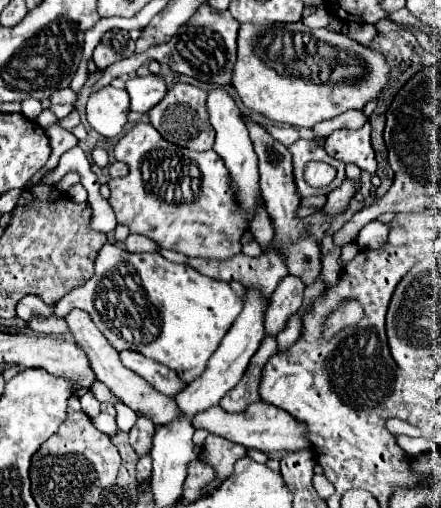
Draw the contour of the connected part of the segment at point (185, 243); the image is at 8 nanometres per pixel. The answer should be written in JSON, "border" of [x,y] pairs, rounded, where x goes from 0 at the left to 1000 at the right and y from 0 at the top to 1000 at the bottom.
{"border":[[[311,242],[256,293],[261,317],[279,317],[293,341],[247,356],[247,404],[265,423],[265,439],[288,443],[297,459],[347,470],[370,490],[392,490],[447,510],[524,510],[546,498],[546,463],[560,447],[560,423],[546,415],[537,376],[506,313],[488,297],[433,297],[374,278],[342,242]]]}

